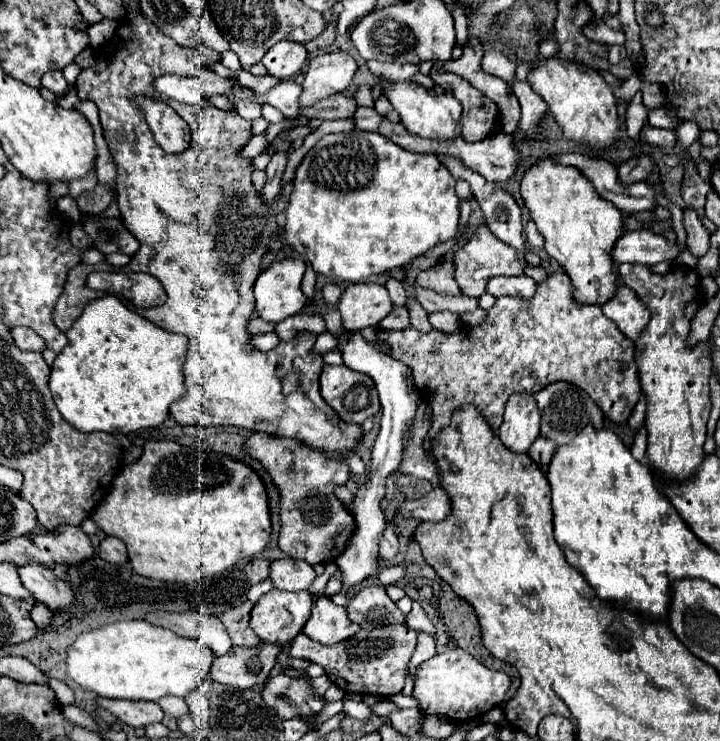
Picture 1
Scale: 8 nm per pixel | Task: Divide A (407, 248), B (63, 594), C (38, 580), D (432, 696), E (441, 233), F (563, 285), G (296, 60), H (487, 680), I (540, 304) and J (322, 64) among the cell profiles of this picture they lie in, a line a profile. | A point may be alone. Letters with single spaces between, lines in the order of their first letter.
A E
B C
D H
F I
G
J

